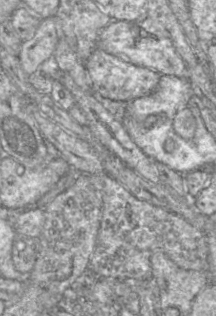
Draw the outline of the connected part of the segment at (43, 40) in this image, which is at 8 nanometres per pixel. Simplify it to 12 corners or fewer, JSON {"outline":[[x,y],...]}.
{"outline":[[44,18],[20,56],[27,73],[53,58],[59,42],[54,18]]}

